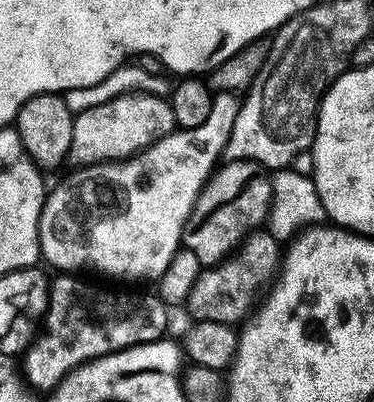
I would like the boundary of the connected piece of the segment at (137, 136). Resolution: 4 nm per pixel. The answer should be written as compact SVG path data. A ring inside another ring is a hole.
M141 93L117 95L114 99L104 101L104 105L96 105L75 114L68 159L71 164L83 163L81 166L86 169L101 163L125 161L159 143L174 130L173 109L163 96Z

